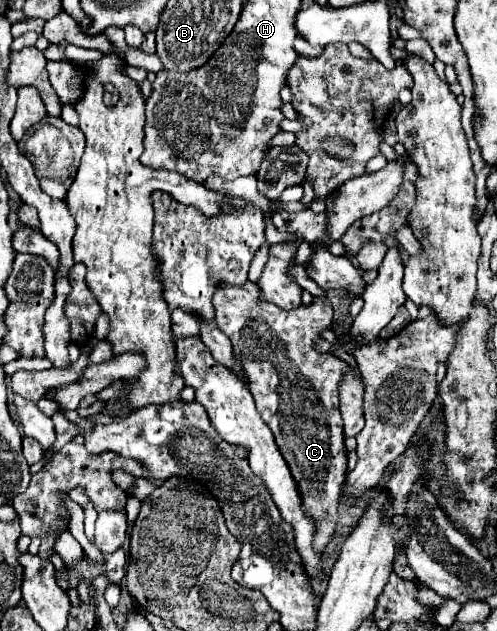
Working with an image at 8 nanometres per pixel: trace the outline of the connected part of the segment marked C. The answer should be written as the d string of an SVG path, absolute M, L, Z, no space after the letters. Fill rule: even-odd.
M247 281L241 287L219 285L213 295L215 323L231 339L235 361L249 379L249 391L257 411L275 435L275 443L287 461L301 495L301 507L315 523L313 549L325 553L337 531L337 501L347 475L347 451L343 445L343 421L339 417L339 383L349 369L333 355L315 353L313 341L333 323L329 299L313 299L313 305L291 311L259 299L259 287ZM273 333L281 341L273 341Z

